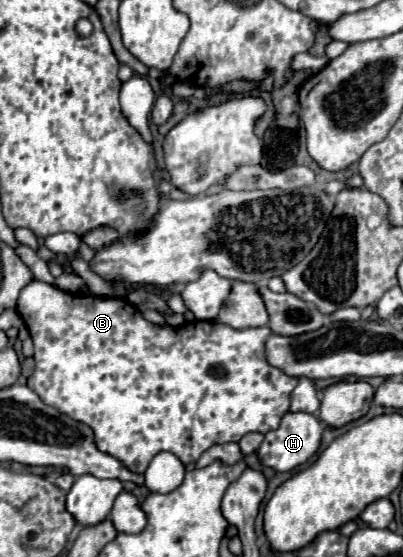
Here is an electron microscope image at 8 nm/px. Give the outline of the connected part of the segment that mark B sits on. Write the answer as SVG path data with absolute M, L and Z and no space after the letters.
M30 281L18 297L18 305L16 305L18 315L22 317L24 325L30 331L32 343L34 343L34 361L36 361L36 369L32 373L32 381L28 377L28 385L32 385L32 389L38 393L38 397L46 403L56 407L60 413L88 425L94 431L94 439L100 451L110 453L112 457L116 457L118 461L122 461L122 465L126 469L130 469L132 473L144 473L144 469L148 467L148 463L152 461L152 457L160 451L170 451L174 453L184 465L188 463L196 463L200 459L200 455L216 443L228 443L228 441L240 441L246 433L250 431L260 431L266 433L270 429L276 429L280 425L282 415L288 411L290 407L290 393L296 387L298 379L296 377L288 377L286 373L282 373L280 369L272 367L266 363L264 357L264 343L270 337L270 329L268 327L256 327L256 329L232 329L230 325L218 323L218 321L196 321L196 323L186 323L182 327L172 327L172 325L164 325L164 327L156 327L150 321L146 321L142 317L142 313L130 305L124 299L108 299L108 297L94 297L94 295L84 295L84 293L68 293L58 289L56 285L48 285L42 281Z

